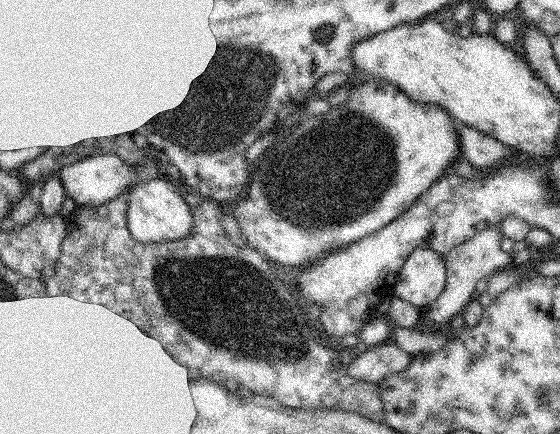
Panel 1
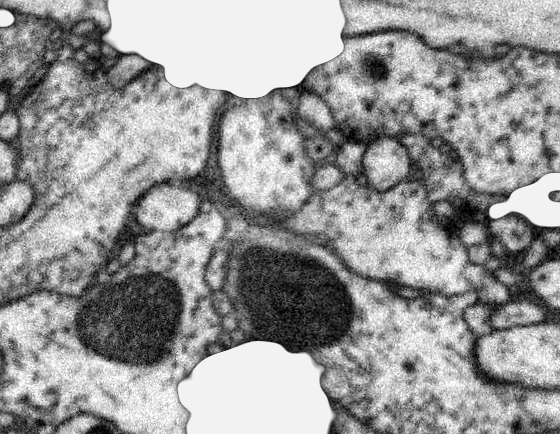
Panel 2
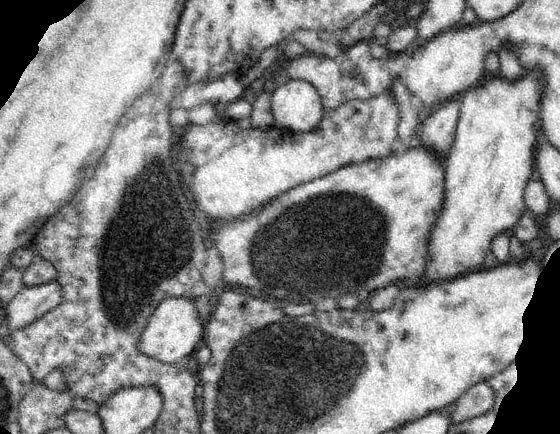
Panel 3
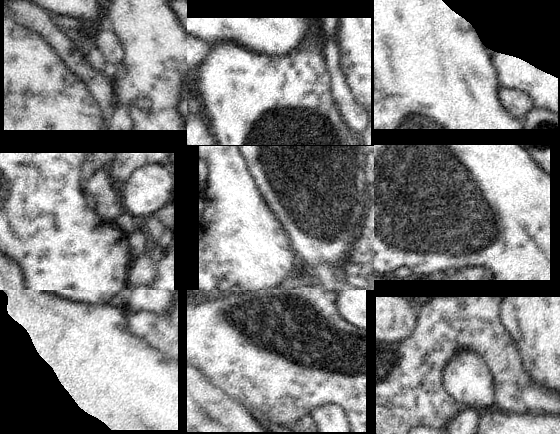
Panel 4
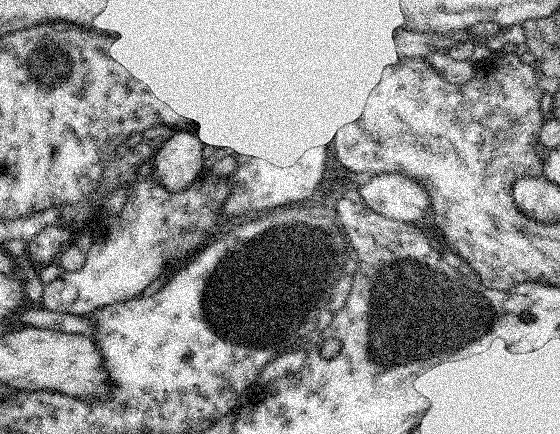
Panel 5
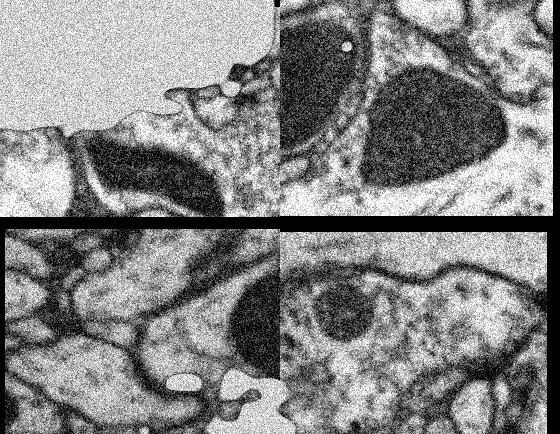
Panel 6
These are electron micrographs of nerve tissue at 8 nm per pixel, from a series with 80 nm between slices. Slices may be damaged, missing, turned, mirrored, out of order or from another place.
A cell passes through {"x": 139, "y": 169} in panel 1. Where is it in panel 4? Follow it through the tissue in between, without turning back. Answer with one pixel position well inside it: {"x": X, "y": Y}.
{"x": 467, "y": 379}

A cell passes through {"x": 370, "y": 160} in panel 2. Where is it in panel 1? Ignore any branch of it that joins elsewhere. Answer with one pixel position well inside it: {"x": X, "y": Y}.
{"x": 420, "y": 276}

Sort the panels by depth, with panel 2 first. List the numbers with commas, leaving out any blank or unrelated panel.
2, 5, 6, 4, 3, 1

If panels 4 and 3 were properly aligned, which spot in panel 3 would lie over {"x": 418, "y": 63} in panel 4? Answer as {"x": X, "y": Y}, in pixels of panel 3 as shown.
{"x": 419, "y": 355}

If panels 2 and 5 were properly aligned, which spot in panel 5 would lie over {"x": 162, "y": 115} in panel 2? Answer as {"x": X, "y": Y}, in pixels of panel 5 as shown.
{"x": 392, "y": 110}

